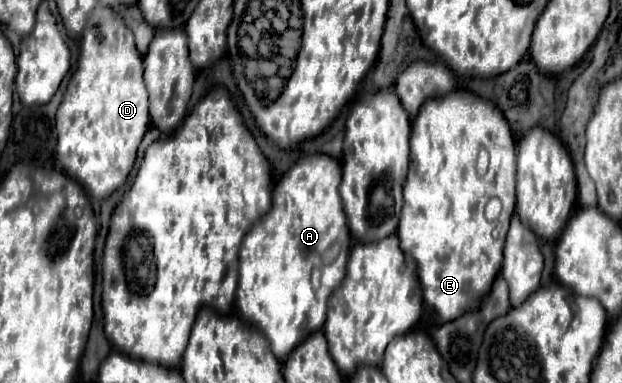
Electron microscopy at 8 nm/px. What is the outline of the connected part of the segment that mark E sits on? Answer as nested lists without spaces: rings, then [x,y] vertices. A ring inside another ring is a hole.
[[[454,90],[454,94],[446,94],[446,98],[434,98],[434,102],[426,102],[426,106],[422,106],[422,114],[418,114],[418,118],[412,122],[410,170],[404,184],[404,206],[400,214],[398,236],[402,250],[416,260],[424,304],[438,314],[438,322],[450,322],[462,312],[474,310],[480,304],[480,298],[488,294],[502,264],[502,246],[516,204],[514,176],[516,142],[498,106],[468,90]],[[478,146],[486,148],[490,154],[490,166],[484,176],[476,172]],[[492,196],[498,196],[504,206],[496,222],[488,222],[484,216],[484,206]]]

